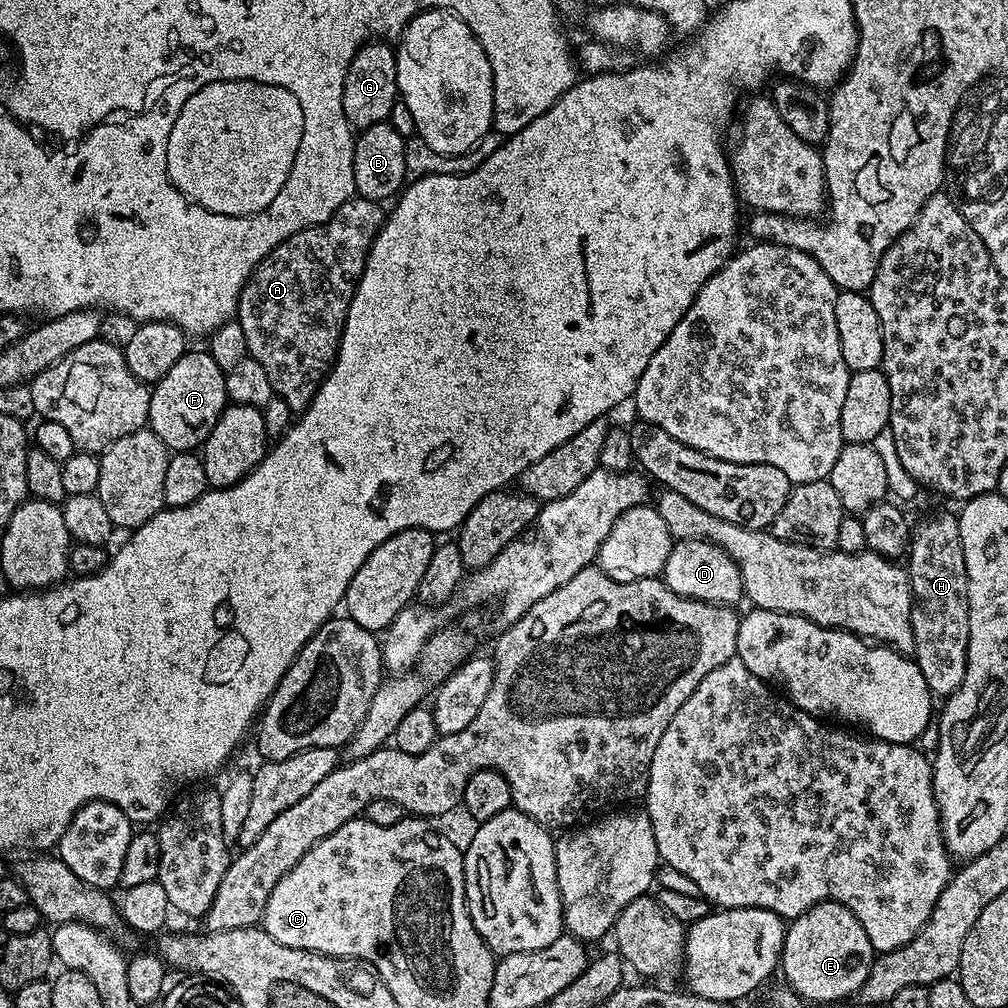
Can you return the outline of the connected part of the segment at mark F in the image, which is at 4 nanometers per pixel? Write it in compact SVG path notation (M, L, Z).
M188 350L151 389L148 424L173 453L191 452L206 442L229 403L223 370L206 350Z

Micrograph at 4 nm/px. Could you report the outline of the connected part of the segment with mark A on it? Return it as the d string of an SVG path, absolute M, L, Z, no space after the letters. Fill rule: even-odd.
M364 197L348 199L326 223L304 228L286 238L254 269L242 290L238 319L246 333L248 354L266 369L273 393L280 396L294 414L303 413L320 389L320 383L332 371L356 281L364 269L372 239L384 224L386 212L382 208L379 201Z

